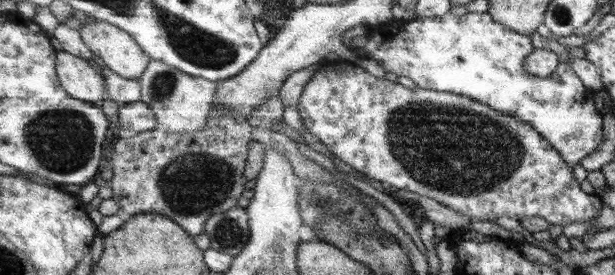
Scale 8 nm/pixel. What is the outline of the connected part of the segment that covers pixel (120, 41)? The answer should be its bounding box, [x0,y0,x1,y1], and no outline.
[80,16,153,79]

